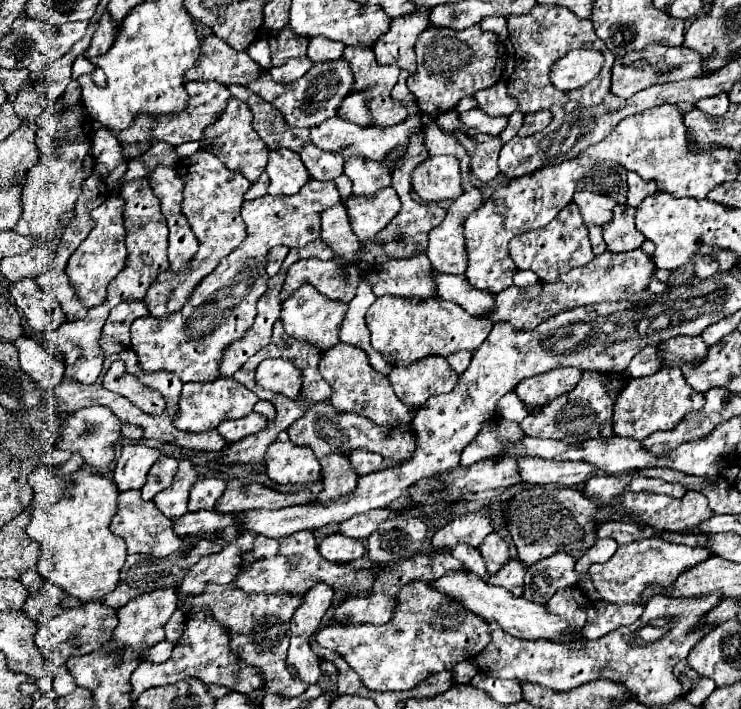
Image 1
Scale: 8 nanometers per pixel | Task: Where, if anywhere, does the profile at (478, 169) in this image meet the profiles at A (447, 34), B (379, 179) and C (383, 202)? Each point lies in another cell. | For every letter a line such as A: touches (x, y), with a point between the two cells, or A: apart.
A: touches (446, 110)
B: apart
C: apart

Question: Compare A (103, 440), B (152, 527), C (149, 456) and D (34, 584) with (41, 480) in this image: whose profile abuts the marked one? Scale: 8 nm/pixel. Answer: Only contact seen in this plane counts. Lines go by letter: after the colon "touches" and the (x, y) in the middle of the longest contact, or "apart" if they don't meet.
A: touches (93, 468)
B: touches (113, 531)
C: touches (116, 484)
D: touches (40, 574)

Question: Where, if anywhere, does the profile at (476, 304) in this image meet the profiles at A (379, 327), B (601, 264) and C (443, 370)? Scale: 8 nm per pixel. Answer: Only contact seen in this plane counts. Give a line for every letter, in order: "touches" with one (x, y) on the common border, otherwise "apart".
A: touches (458, 305)
B: touches (490, 306)
C: apart

